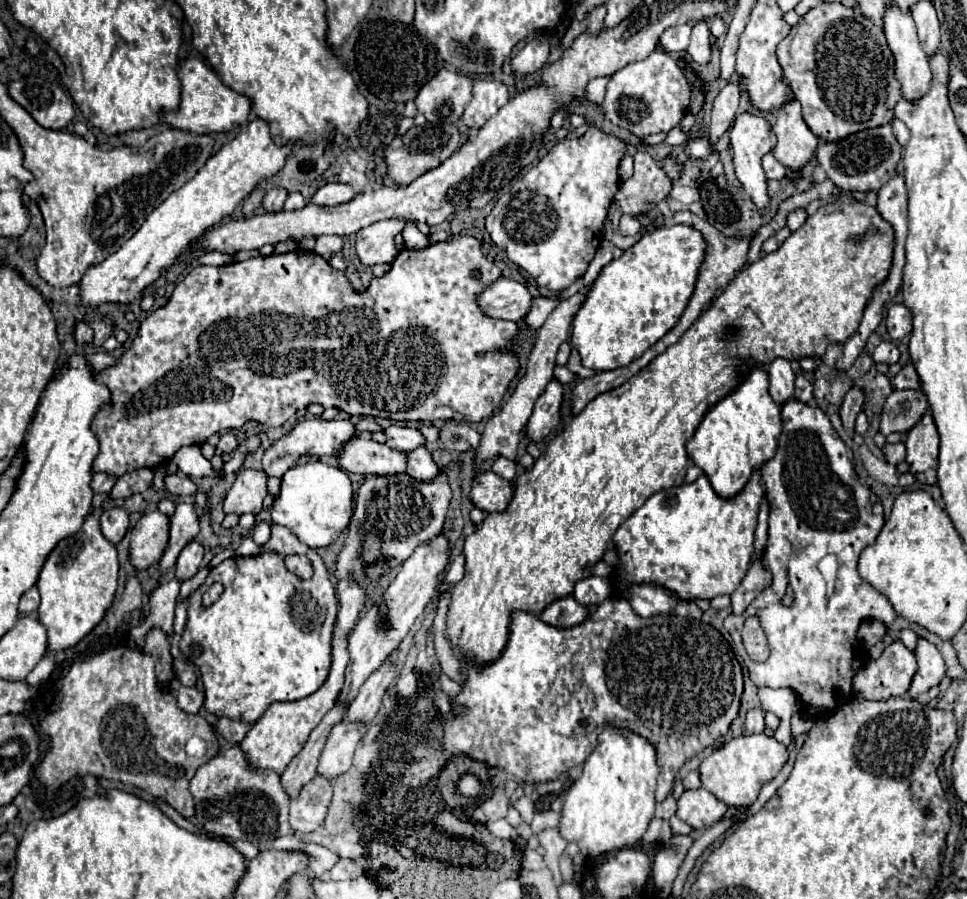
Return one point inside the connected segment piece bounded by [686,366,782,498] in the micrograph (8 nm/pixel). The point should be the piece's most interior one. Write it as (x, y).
(739, 434)

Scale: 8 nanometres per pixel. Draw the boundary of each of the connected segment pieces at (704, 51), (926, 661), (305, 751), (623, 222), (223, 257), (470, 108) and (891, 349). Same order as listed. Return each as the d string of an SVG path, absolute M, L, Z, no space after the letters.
M698 22L694 28L692 28L692 36L690 36L690 44L688 44L688 56L700 64L700 66L706 66L710 62L710 50L712 46L712 34L706 26L706 22Z
M918 638L918 646L916 646L914 654L918 660L918 672L914 674L914 680L912 680L910 692L908 692L912 700L926 694L932 686L938 686L946 674L946 666L944 666L940 652L928 640Z
M336 706L332 708L324 720L312 730L306 746L302 748L302 752L290 762L290 766L286 768L286 772L280 776L282 780L282 786L284 786L284 792L290 796L290 798L296 798L296 794L300 794L300 786L308 784L314 776L316 776L316 766L318 766L318 756L324 748L324 742L326 742L326 736L330 732L330 728L338 722L342 722L342 716L344 716L344 708L342 706Z
M624 214L620 218L620 234L622 236L634 236L640 232L640 220L636 216L630 216L630 214Z
M212 250L212 252L204 252L204 254L198 258L198 264L224 266L224 264L230 264L232 260L234 260L234 254L226 254L226 252L218 252L218 250Z
M476 80L472 100L462 114L462 120L468 128L482 128L508 100L510 92L504 82Z
M880 342L872 354L874 362L884 362L884 364L894 364L900 358L900 352L896 348L896 344L892 342Z

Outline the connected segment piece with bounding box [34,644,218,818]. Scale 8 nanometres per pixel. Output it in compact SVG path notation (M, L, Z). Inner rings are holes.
M122 644L102 654L94 654L84 662L76 662L61 683L58 710L48 713L40 722L40 728L52 741L48 754L34 768L34 774L40 780L42 788L46 792L54 792L74 776L82 778L86 774L94 774L96 778L118 780L128 786L136 786L152 794L154 798L166 800L184 818L194 816L194 802L188 790L188 782L204 762L212 760L218 754L218 738L212 726L202 716L180 710L176 698L166 688L160 688L156 684L154 658L128 644ZM192 736L198 736L206 742L204 758L186 754L184 746Z

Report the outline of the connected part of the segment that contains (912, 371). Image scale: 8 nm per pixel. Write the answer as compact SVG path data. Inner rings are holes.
M912 362L904 364L902 370L894 376L892 388L920 388L920 378L916 374L916 368Z

